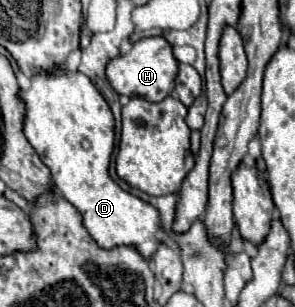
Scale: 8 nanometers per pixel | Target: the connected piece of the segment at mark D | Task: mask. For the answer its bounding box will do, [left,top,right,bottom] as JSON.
[21,69,161,261]

